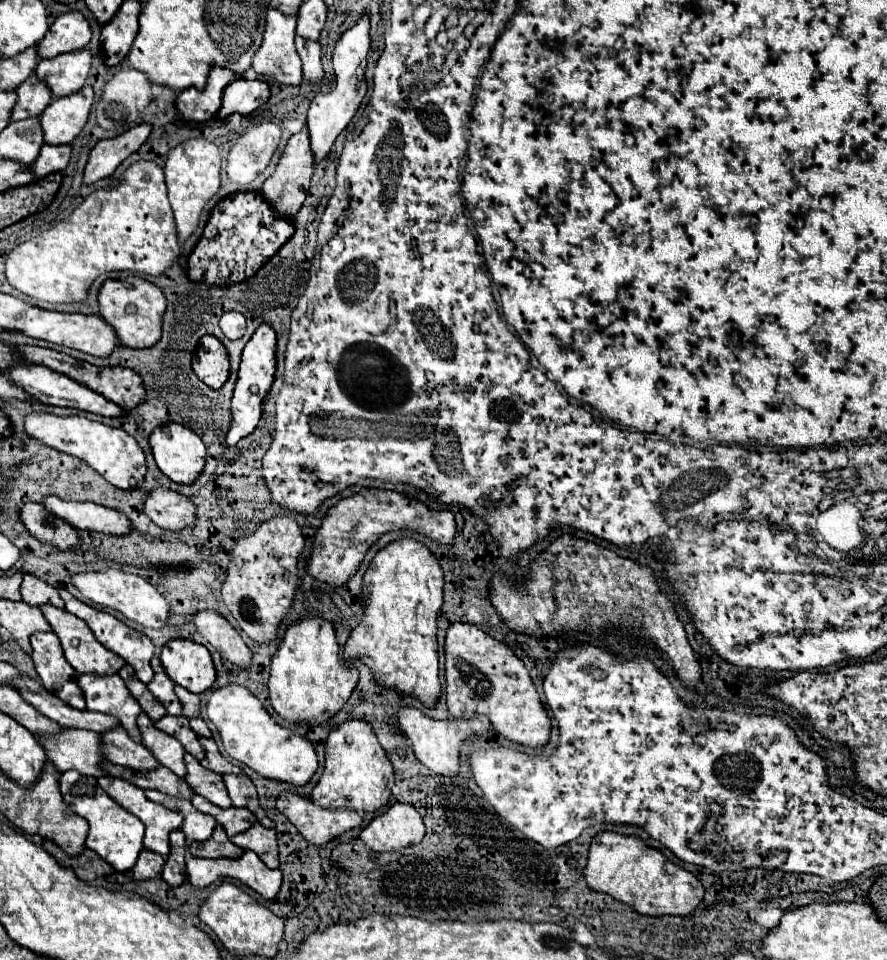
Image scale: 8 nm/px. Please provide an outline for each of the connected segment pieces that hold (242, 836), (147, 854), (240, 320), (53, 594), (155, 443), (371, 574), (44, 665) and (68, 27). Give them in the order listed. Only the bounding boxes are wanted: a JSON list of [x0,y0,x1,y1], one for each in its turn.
[[232,823,278,869],[130,849,164,881],[218,311,246,341],[20,573,64,609],[150,423,204,483],[344,537,444,707],[32,633,86,709],[38,13,92,57]]

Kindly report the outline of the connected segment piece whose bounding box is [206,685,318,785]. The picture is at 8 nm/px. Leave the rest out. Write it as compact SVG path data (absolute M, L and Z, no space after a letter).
M226 685L220 689L212 689L206 711L208 719L214 723L214 727L222 737L226 753L232 759L252 767L256 773L268 779L280 779L292 785L304 785L312 779L318 767L314 745L306 737L298 735L296 729L278 725L268 715L258 697L252 695L246 687Z

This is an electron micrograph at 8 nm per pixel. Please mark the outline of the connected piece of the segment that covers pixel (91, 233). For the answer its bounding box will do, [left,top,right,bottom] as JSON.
[6,161,180,303]

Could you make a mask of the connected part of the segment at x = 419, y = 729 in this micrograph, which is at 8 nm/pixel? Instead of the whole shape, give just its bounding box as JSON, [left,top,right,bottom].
[398,707,490,775]

